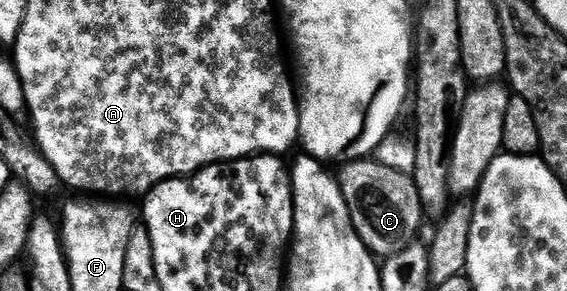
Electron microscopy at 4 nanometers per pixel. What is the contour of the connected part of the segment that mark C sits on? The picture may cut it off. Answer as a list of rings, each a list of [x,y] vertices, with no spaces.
[[[349,160],[344,165],[346,166],[342,168],[341,174],[339,173],[339,183],[355,232],[374,255],[398,254],[418,237],[417,229],[421,226],[421,218],[423,219],[421,197],[415,188],[412,177],[376,160]]]

